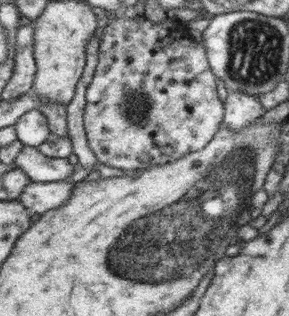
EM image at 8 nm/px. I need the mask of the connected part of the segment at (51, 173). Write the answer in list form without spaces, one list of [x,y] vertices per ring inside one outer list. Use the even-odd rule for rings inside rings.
[[[24,146],[16,158],[16,167],[23,169],[34,182],[61,181],[75,171],[67,158],[49,157],[31,146]]]

